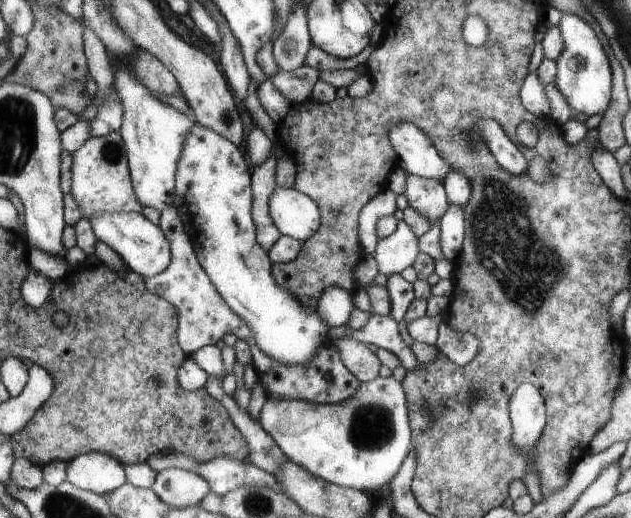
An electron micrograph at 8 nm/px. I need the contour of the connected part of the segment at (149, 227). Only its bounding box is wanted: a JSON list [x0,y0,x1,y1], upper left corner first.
[89,212,173,277]

